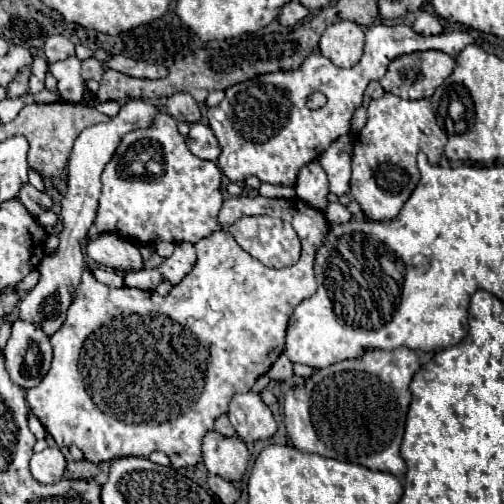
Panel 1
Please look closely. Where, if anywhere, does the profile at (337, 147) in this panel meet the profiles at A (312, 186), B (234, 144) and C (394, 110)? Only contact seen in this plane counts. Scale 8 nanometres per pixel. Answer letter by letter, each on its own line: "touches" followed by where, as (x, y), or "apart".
A: touches (325, 173)
B: touches (331, 143)
C: touches (350, 165)

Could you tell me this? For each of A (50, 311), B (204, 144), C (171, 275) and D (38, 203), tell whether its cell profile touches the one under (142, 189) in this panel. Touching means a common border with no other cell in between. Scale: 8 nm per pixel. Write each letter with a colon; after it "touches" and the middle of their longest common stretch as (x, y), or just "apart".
A: touches (105, 166)
B: touches (195, 154)
C: touches (184, 242)
D: apart

